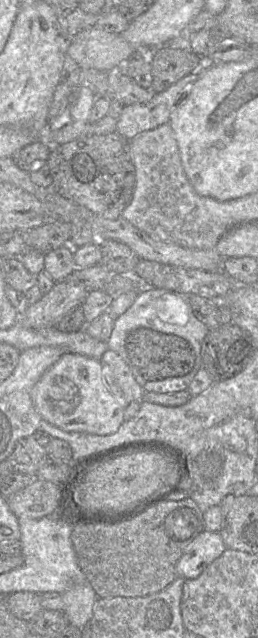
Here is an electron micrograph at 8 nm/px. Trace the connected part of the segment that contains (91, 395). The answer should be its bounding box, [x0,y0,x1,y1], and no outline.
[31,352,124,436]

